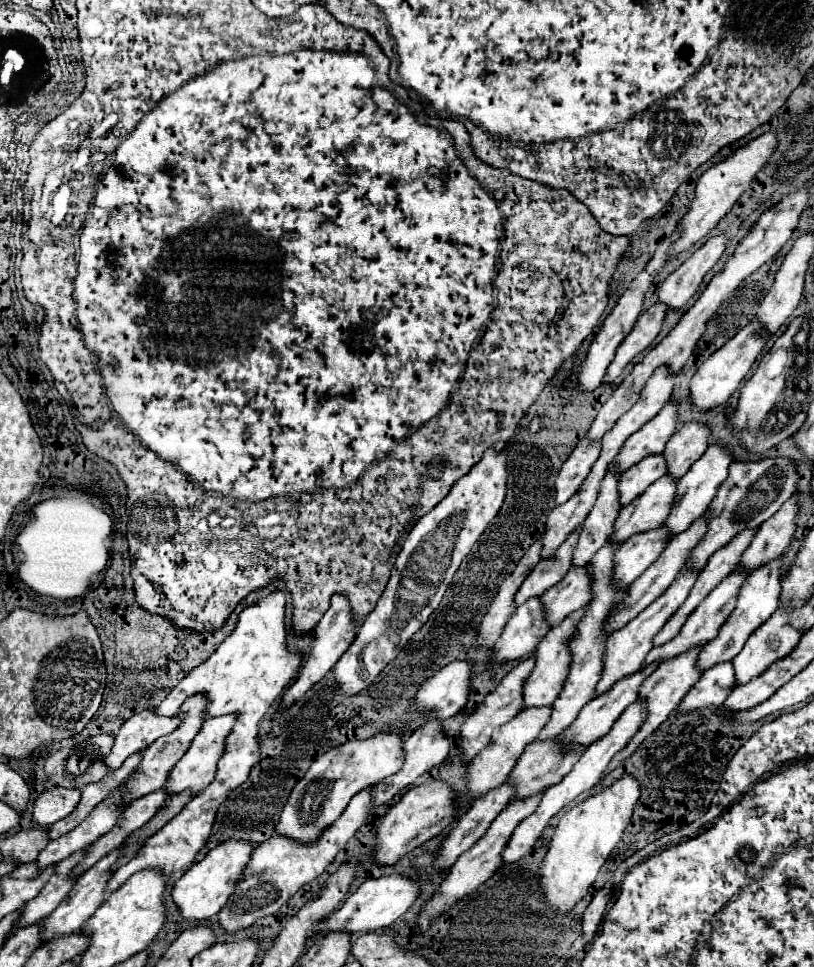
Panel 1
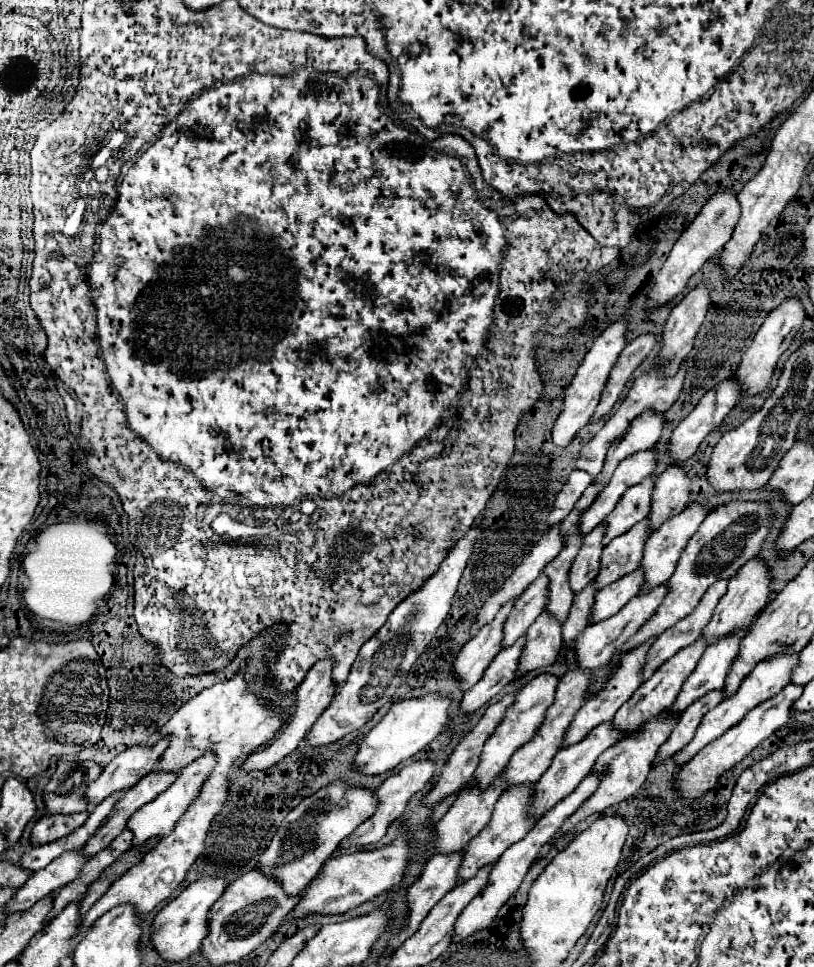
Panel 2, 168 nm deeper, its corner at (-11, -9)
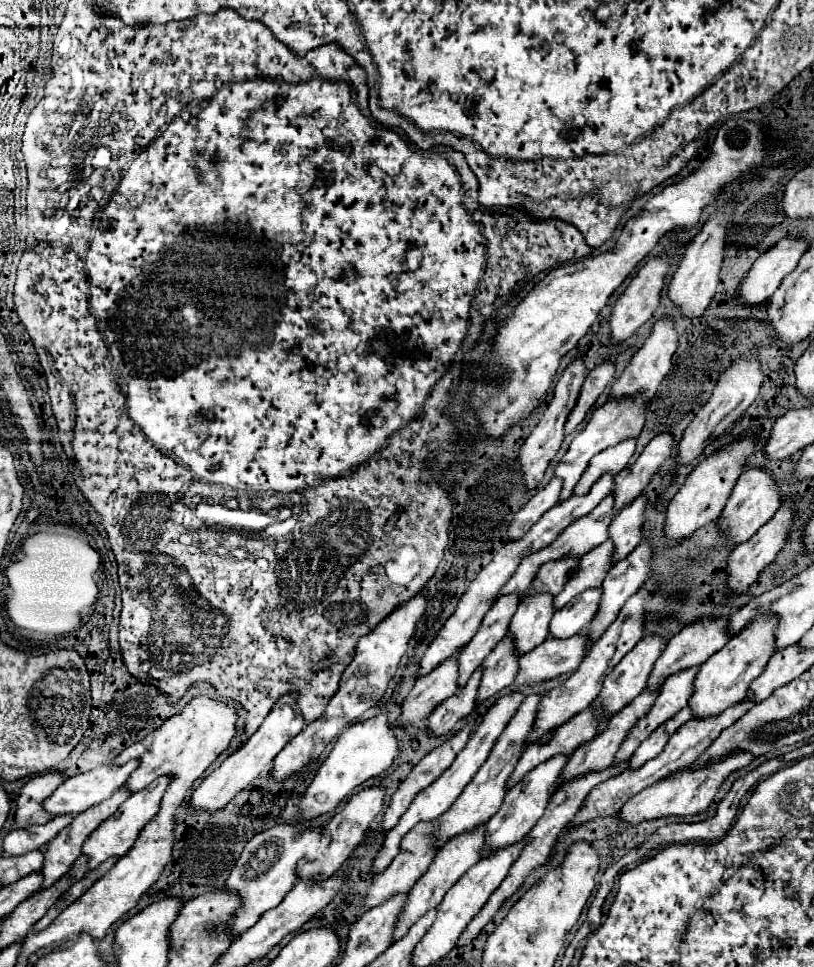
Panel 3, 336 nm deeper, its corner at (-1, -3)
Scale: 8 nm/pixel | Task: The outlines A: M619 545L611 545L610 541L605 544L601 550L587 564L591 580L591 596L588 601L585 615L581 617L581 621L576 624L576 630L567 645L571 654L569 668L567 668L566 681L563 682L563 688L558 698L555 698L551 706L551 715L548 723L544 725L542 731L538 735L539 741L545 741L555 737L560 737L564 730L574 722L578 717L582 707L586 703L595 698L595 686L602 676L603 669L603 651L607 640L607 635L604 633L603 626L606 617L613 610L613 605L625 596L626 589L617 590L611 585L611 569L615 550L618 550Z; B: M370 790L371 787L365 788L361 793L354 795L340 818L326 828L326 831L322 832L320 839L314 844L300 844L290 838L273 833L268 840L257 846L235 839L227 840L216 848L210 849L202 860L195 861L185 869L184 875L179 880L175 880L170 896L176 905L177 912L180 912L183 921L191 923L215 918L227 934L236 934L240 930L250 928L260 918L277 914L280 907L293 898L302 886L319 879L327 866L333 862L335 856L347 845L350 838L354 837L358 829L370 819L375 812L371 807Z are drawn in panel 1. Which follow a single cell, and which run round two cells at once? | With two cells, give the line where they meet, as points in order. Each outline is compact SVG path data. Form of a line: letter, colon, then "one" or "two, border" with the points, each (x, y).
A: one
B: two, border (255, 846), (250, 851), (248, 861), (242, 868), (241, 875), (233, 890), (214, 917)

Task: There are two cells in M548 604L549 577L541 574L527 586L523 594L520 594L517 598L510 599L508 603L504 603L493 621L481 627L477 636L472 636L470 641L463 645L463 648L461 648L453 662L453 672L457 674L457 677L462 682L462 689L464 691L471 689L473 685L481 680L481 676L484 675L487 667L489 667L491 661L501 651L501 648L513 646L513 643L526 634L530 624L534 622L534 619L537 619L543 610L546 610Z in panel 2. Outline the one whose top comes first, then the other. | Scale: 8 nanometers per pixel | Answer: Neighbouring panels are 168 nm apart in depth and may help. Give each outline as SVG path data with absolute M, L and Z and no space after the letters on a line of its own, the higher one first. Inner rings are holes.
M541 574L520 594L513 610L509 612L503 628L502 648L513 646L513 643L526 634L530 624L546 610L548 604L549 577Z
M519 596L510 599L508 603L504 603L493 621L481 627L477 636L472 636L470 641L467 641L459 651L453 662L453 672L457 674L462 682L464 691L471 689L473 685L481 680L481 676L484 675L491 661L501 651L503 628L509 612L513 610L517 600L519 600Z

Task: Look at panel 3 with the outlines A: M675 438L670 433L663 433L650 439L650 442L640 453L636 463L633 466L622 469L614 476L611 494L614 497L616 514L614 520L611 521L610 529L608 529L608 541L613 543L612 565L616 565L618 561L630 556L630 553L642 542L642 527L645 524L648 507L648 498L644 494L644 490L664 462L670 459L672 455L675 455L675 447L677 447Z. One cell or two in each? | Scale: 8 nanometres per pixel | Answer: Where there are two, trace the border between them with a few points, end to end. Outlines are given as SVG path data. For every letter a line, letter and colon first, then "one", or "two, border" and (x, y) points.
A: two, border (643, 494), (638, 494), (616, 512)

